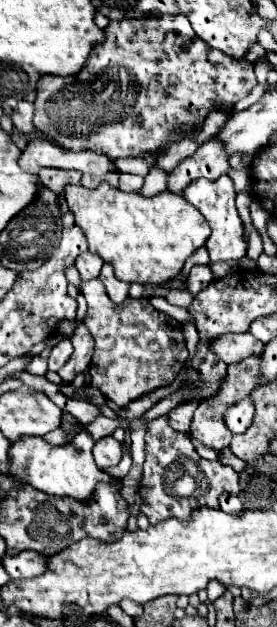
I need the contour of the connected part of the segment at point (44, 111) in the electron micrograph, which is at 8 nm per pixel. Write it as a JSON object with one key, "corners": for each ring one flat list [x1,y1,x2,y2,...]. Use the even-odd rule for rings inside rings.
{"corners":[[144,16,136,20,118,20,110,22,104,34,106,42,92,50,86,66,76,76,62,78,48,74,38,80,34,128,60,148,92,150,112,160,130,158,164,146,166,136,180,124,194,124,196,132,190,138,196,140,204,118,214,110,214,102,236,104,258,84,254,66,248,60,236,60,208,48,202,40,198,40,184,16]]}

